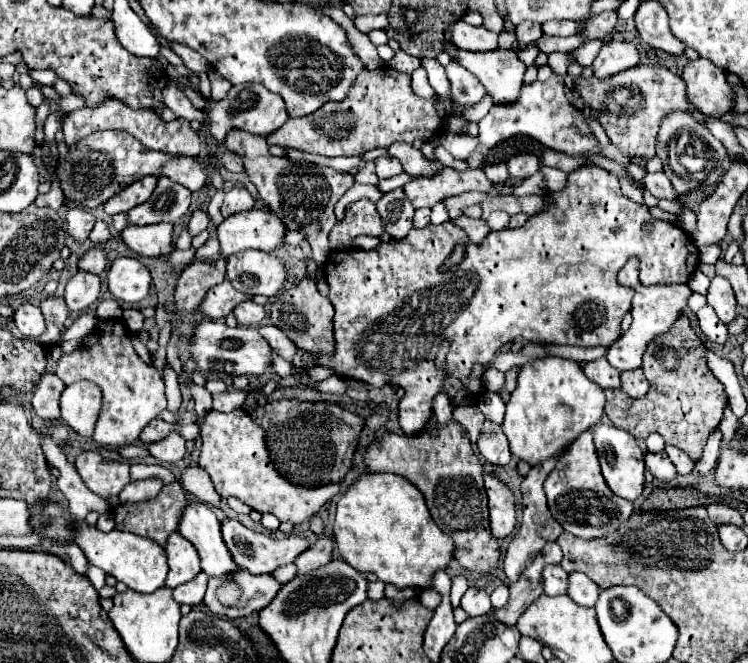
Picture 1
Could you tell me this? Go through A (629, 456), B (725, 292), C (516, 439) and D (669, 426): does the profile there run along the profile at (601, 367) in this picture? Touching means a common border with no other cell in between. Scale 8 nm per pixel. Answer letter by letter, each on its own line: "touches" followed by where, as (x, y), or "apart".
A: apart
B: apart
C: touches (591, 380)
D: touches (612, 388)

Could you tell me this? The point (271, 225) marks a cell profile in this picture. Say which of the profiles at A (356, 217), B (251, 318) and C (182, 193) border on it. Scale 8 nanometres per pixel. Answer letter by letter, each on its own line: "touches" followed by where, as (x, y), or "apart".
A: apart
B: apart
C: apart

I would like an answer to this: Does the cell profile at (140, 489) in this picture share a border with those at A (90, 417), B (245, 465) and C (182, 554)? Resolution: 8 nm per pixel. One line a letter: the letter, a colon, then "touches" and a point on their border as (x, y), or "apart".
A: apart
B: apart
C: apart

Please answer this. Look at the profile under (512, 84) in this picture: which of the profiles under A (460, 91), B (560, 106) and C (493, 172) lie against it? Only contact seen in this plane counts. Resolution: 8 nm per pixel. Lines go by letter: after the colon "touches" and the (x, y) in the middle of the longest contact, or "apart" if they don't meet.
A: touches (473, 75)
B: touches (513, 102)
C: apart

